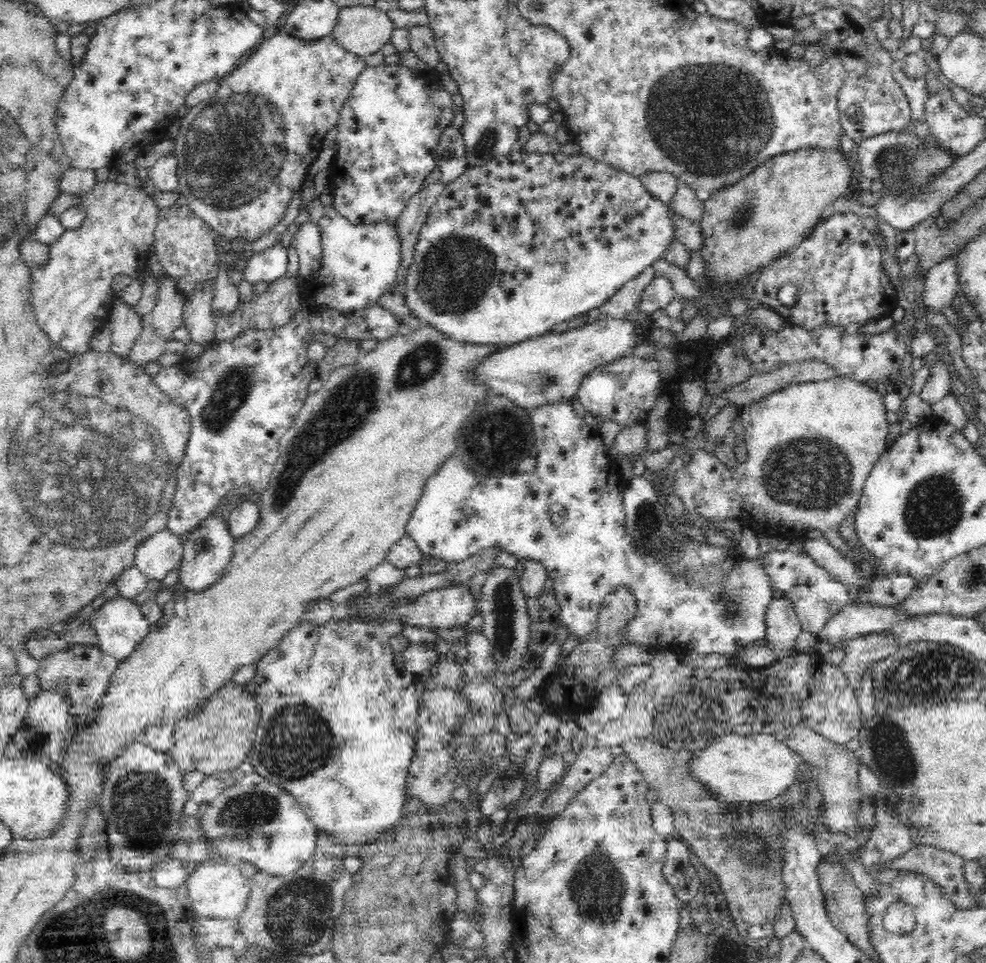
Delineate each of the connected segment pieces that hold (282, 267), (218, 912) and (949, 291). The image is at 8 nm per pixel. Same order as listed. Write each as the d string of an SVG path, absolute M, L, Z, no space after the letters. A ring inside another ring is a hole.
M280 242L260 251L247 260L246 269L242 278L246 282L271 282L278 281L287 274L289 266L288 251Z
M205 862L191 873L186 882L189 897L191 898L191 913L199 918L231 918L236 919L247 906L251 893L250 879L245 878L238 866L230 864L210 864Z
M954 254L932 266L924 278L924 292L922 292L924 305L933 313L940 313L946 306L950 307L959 290Z

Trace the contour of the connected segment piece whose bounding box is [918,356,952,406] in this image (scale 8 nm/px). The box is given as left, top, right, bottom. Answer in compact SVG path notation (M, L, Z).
M946 356L941 361L936 362L930 370L928 382L923 386L918 395L918 404L928 403L930 406L943 396L950 393L950 382L952 382L952 365Z

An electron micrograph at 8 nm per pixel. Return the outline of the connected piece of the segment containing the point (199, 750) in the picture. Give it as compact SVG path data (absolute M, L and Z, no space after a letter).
M230 681L211 696L202 712L180 720L174 726L176 746L169 756L186 773L202 770L206 775L226 775L248 762L260 720L260 706L255 694L244 690L244 685Z

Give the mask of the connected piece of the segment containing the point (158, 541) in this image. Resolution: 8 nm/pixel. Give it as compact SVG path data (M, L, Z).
M166 528L138 547L135 566L146 578L162 581L170 570L179 570L185 547L185 542L178 539L179 535Z

